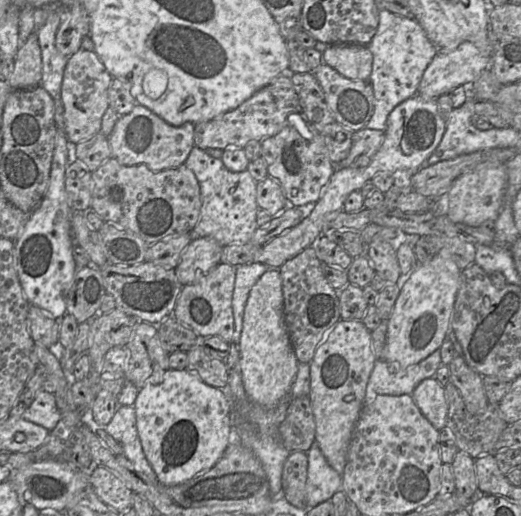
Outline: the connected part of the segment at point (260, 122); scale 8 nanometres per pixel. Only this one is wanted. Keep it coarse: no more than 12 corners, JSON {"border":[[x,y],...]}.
{"border":[[284,73],[238,107],[195,124],[194,145],[244,148],[302,113]]}

